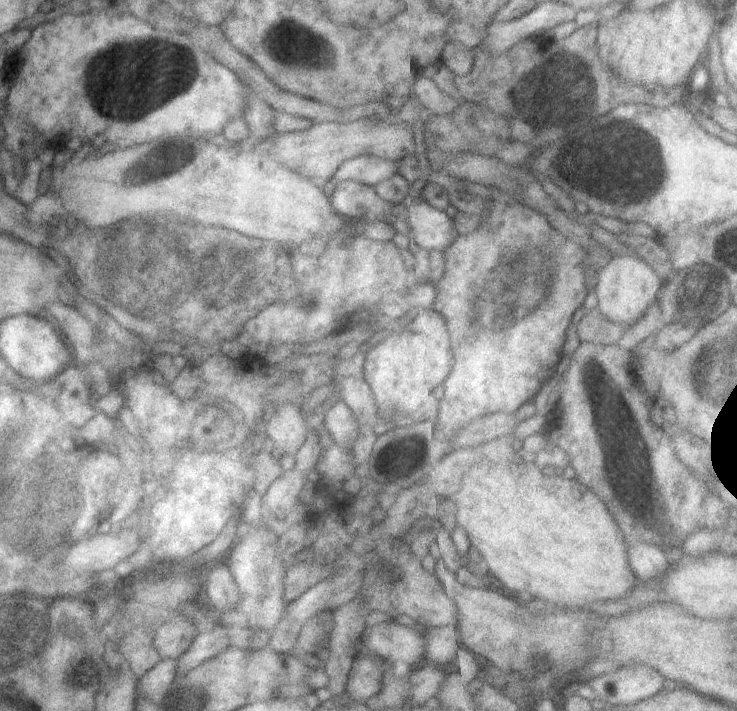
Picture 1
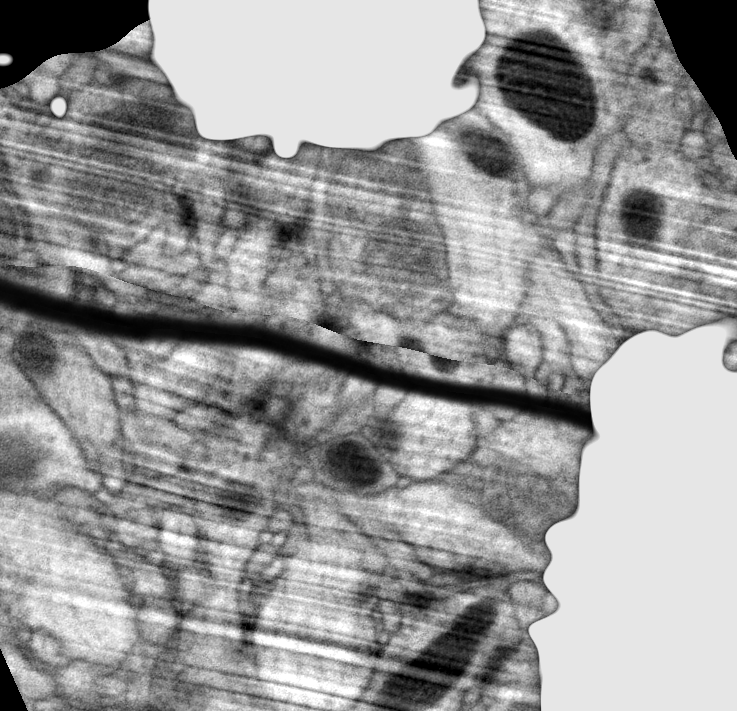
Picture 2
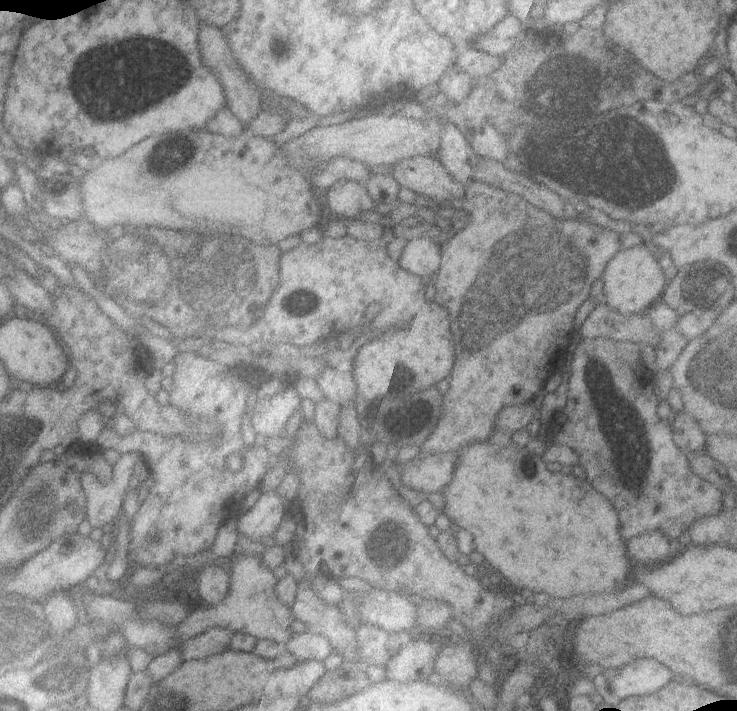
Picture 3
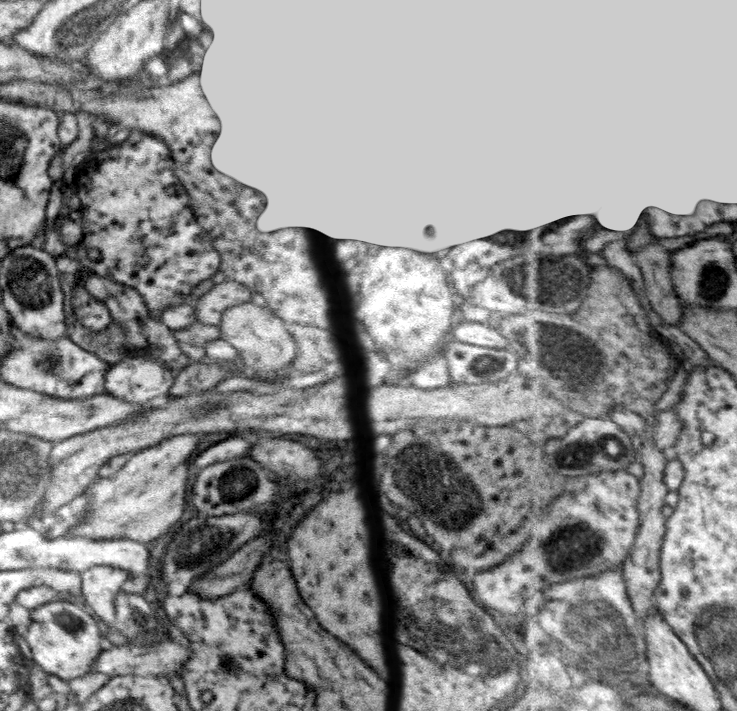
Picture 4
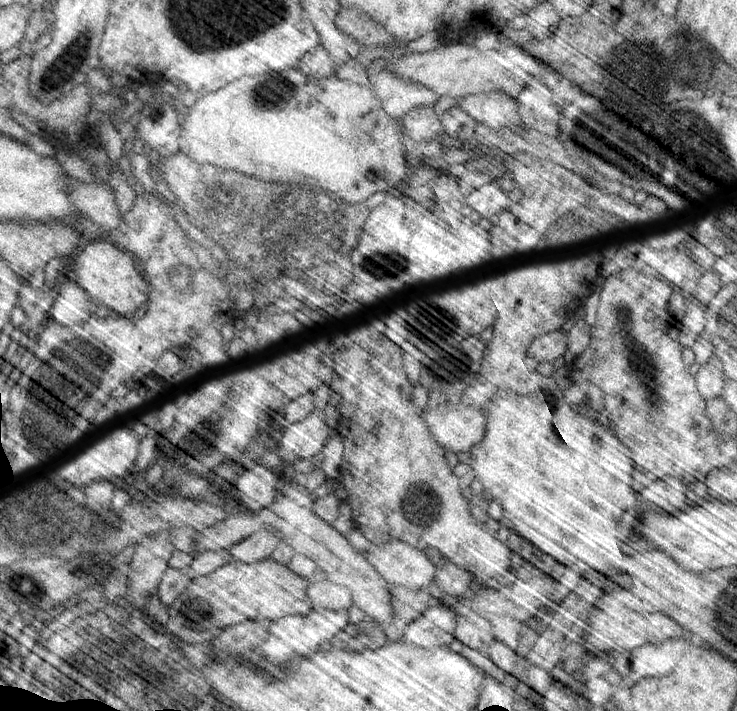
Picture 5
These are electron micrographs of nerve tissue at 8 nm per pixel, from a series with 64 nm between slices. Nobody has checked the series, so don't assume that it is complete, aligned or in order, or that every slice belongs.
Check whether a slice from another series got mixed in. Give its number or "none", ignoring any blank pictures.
4

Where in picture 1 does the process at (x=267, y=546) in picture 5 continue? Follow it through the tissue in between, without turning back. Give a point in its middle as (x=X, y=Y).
(x=206, y=646)

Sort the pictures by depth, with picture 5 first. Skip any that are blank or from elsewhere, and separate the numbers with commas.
5, 3, 2, 1

